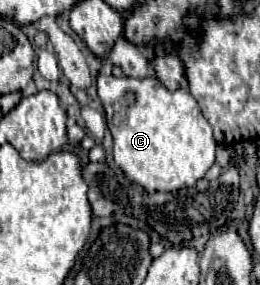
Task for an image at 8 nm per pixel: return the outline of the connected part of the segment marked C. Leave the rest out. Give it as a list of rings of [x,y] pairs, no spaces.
[[[97,76],[97,94],[113,134],[115,164],[147,192],[173,192],[193,186],[215,162],[215,138],[195,98],[187,90],[169,92],[157,78]]]

